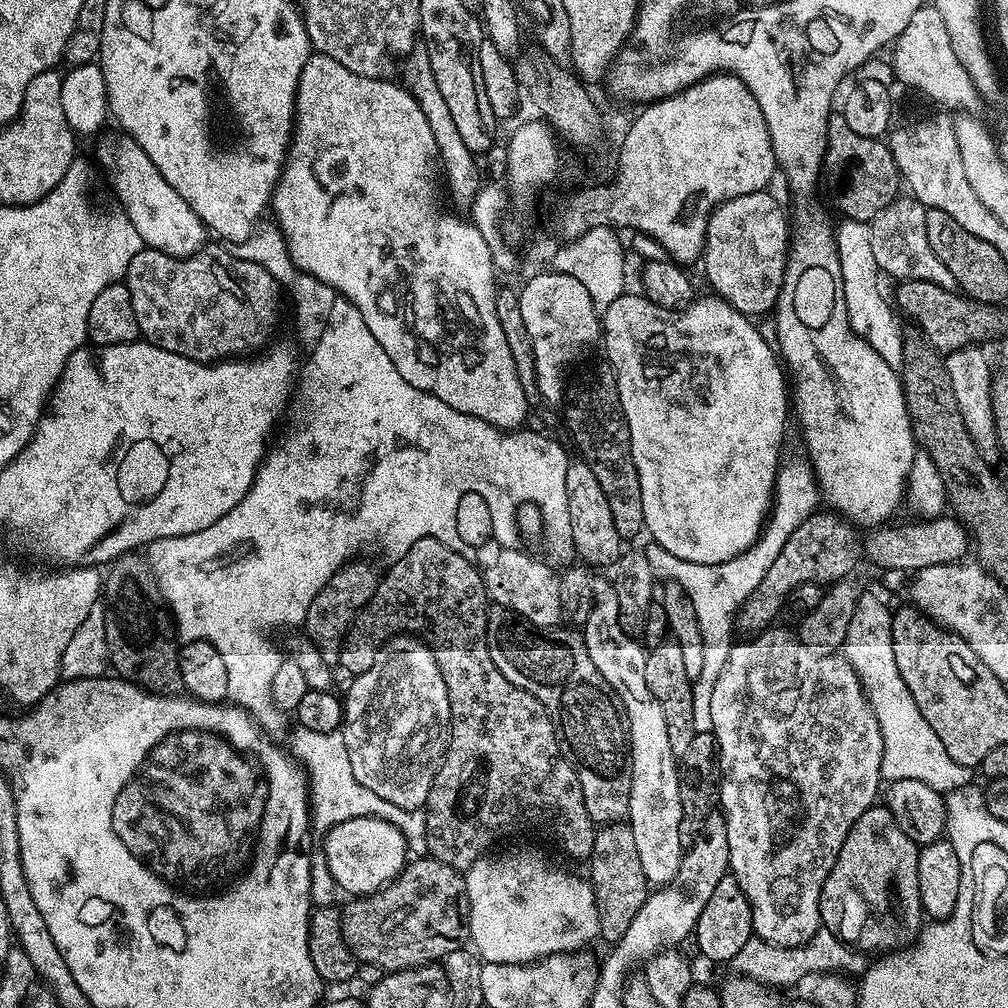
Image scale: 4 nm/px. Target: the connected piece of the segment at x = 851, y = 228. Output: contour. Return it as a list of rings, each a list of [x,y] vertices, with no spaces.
[[[841,219],[834,228],[836,237],[836,253],[840,259],[842,270],[842,282],[844,283],[844,301],[846,302],[846,314],[848,325],[853,332],[865,340],[892,369],[896,370],[904,362],[905,336],[900,334],[901,321],[894,311],[893,305],[884,301],[880,293],[880,280],[882,273],[878,262],[874,262],[874,250],[870,247],[870,230],[868,224],[862,220]]]

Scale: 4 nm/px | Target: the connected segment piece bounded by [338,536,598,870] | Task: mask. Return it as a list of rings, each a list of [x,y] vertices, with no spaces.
[[[418,538],[404,556],[387,565],[388,573],[379,577],[374,594],[366,601],[340,643],[338,663],[353,677],[374,666],[374,654],[386,640],[401,634],[422,638],[442,670],[450,698],[452,723],[448,750],[430,786],[424,808],[428,856],[457,870],[467,870],[478,857],[485,855],[495,840],[515,832],[533,832],[557,844],[572,860],[587,861],[594,850],[598,828],[586,814],[578,774],[562,751],[561,741],[551,716],[526,690],[514,686],[494,666],[488,649],[488,610],[490,601],[479,567],[467,560],[464,552],[455,552],[438,538]]]

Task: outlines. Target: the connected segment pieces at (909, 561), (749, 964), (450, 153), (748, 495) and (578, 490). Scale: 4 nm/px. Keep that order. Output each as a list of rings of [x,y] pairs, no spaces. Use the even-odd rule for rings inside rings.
[[[950,514],[914,520],[900,526],[890,524],[875,529],[874,534],[866,536],[862,552],[883,571],[915,572],[930,565],[957,563],[970,548],[970,534],[966,527]]]
[[[827,930],[817,932],[808,943],[796,948],[778,947],[754,934],[731,960],[730,966],[734,968],[732,970],[737,975],[745,976],[756,983],[763,984],[765,987],[791,987],[806,974],[843,971],[843,960],[848,952],[847,947],[838,946],[836,936]]]
[[[417,46],[403,57],[402,64],[404,64],[402,83],[416,99],[418,106],[422,106],[422,114],[426,114],[426,122],[430,122],[430,130],[434,130],[434,142],[439,163],[442,165],[442,176],[446,181],[447,191],[448,188],[452,191],[451,203],[457,209],[467,209],[482,185],[480,172],[476,169],[477,157],[468,149],[466,142],[462,142],[462,134],[458,134],[458,126],[454,126],[454,118],[450,118],[450,110],[447,109],[446,101],[438,91],[438,84],[434,82],[428,53],[423,47]]]
[[[625,294],[614,298],[610,306],[602,309],[602,347],[608,355],[607,363],[616,375],[616,389],[620,399],[620,408],[624,412],[624,421],[630,434],[632,461],[638,470],[638,482],[642,490],[642,514],[644,528],[652,535],[651,539],[660,544],[674,558],[699,564],[717,564],[734,558],[746,551],[763,529],[765,519],[771,509],[776,490],[776,473],[782,463],[780,443],[784,440],[784,408],[786,412],[786,394],[782,392],[783,369],[777,355],[762,340],[761,334],[752,324],[753,321],[734,310],[725,300],[715,294],[708,294],[705,300],[693,299],[686,308],[673,310],[650,302],[643,294]]]
[[[573,459],[566,470],[566,502],[563,507],[566,509],[566,526],[570,534],[574,534],[575,555],[581,556],[585,561],[580,560],[585,565],[615,565],[616,559],[622,555],[622,541],[614,530],[614,518],[610,515],[606,494],[602,494],[602,486],[598,478],[594,478],[594,470],[590,470],[582,459]]]

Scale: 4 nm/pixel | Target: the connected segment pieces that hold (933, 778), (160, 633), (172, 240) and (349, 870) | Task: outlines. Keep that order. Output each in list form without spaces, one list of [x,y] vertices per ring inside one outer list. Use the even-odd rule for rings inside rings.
[[[864,594],[857,602],[842,645],[842,655],[856,671],[860,685],[864,687],[864,697],[870,702],[874,718],[878,718],[878,726],[882,730],[884,753],[880,767],[881,777],[885,781],[915,778],[918,782],[926,782],[926,786],[941,794],[973,783],[973,769],[954,762],[954,758],[946,754],[946,746],[942,746],[938,734],[930,730],[930,722],[922,718],[918,704],[906,690],[906,682],[902,682],[902,674],[898,674],[898,662],[894,662],[891,629],[890,608],[887,608],[878,597]]]
[[[139,551],[127,552],[103,569],[102,611],[106,660],[119,679],[136,684],[146,692],[163,693],[181,687],[174,621],[152,567]]]
[[[121,138],[112,148],[112,153],[104,152],[100,156],[104,164],[112,171],[112,188],[116,191],[116,200],[119,207],[130,218],[134,230],[138,230],[138,238],[146,248],[153,248],[167,256],[183,258],[193,256],[199,248],[205,247],[206,238],[210,233],[203,222],[190,210],[190,206],[162,178],[162,174],[150,158],[134,143],[133,140]]]
[[[359,816],[346,822],[338,822],[323,833],[322,855],[328,873],[334,878],[341,893],[349,892],[349,897],[368,896],[385,888],[395,880],[410,856],[408,841],[389,820],[380,816]],[[408,856],[408,857],[407,857]]]

